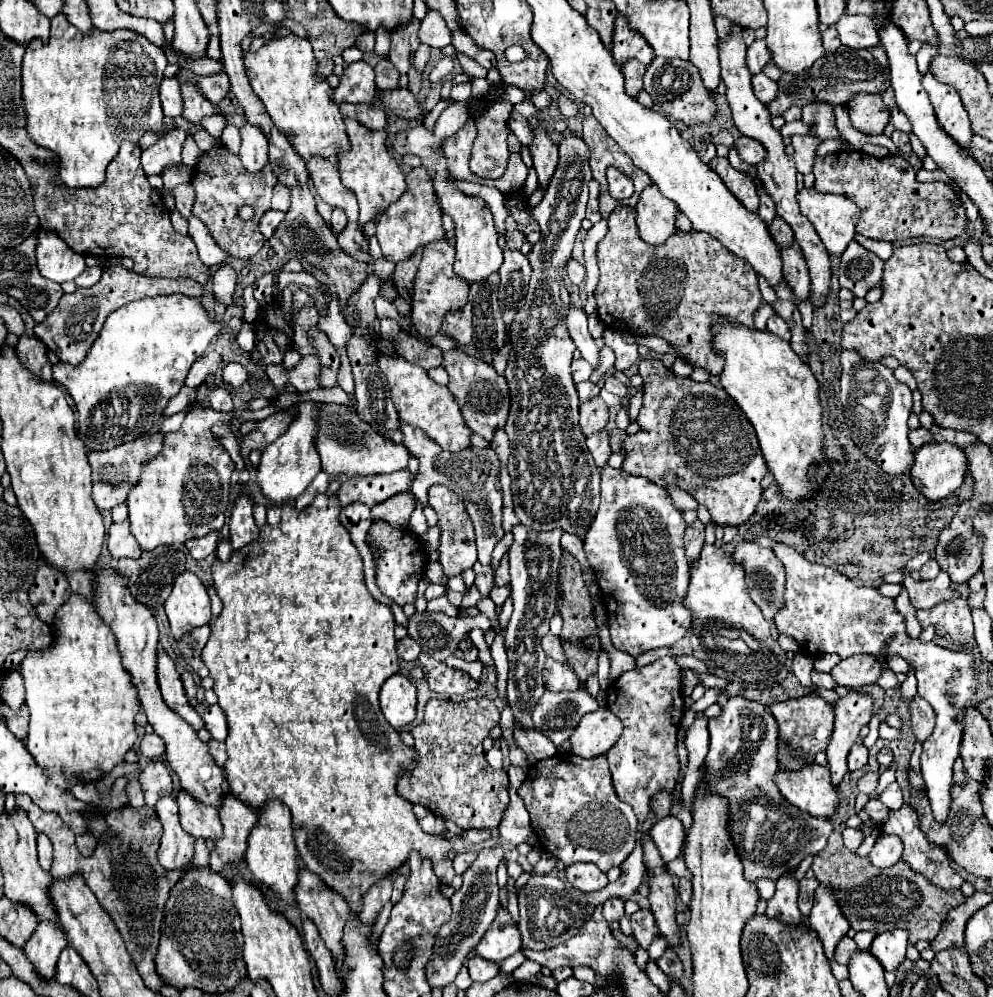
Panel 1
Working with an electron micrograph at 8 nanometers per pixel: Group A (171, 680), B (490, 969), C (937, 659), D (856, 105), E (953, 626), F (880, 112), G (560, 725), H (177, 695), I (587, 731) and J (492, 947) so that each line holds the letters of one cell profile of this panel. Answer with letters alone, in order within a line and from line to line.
A H
B
C
D F
E
G
I
J

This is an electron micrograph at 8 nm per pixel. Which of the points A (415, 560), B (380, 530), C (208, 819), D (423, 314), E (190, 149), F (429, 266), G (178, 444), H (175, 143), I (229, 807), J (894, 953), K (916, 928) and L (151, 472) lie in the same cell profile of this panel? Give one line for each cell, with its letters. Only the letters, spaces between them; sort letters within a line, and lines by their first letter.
A B
C
D F
E
G L
H
I
J
K

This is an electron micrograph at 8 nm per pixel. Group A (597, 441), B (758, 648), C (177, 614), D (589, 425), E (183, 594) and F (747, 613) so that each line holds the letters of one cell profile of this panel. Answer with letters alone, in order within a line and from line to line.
A
B F
C E
D

